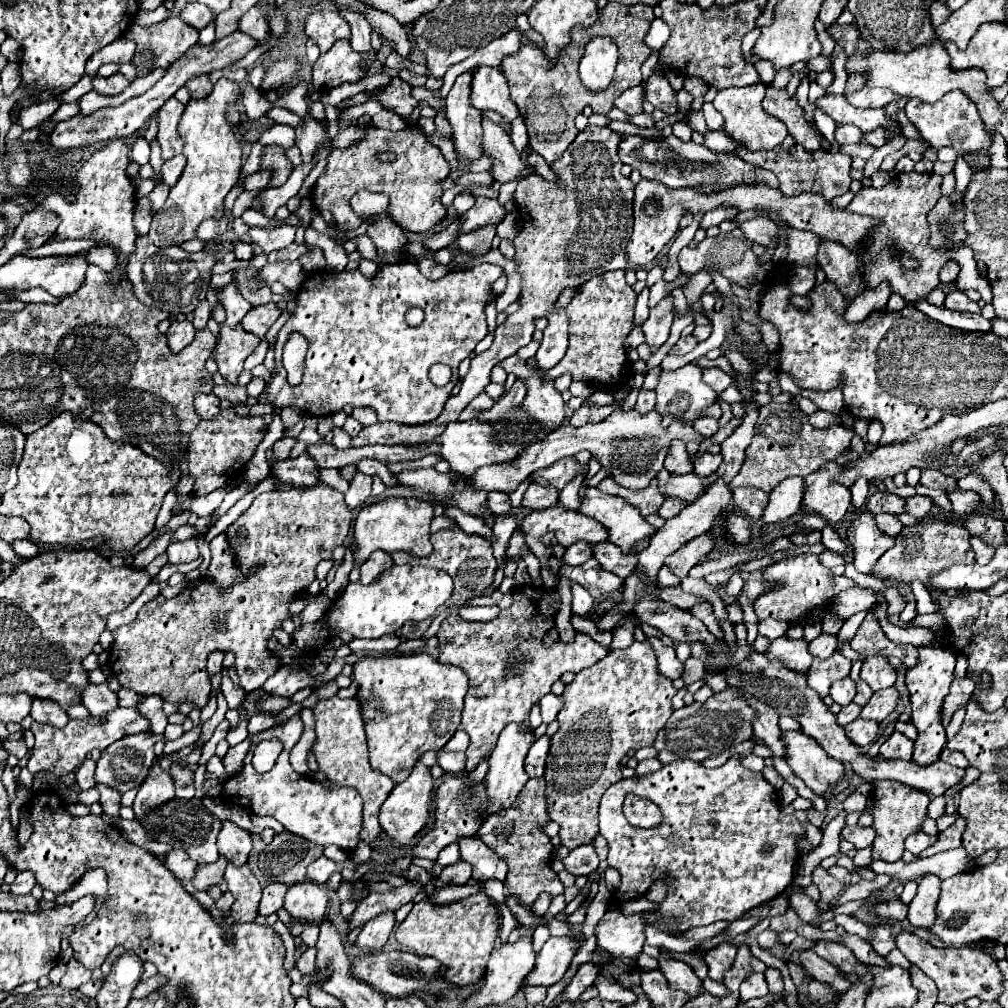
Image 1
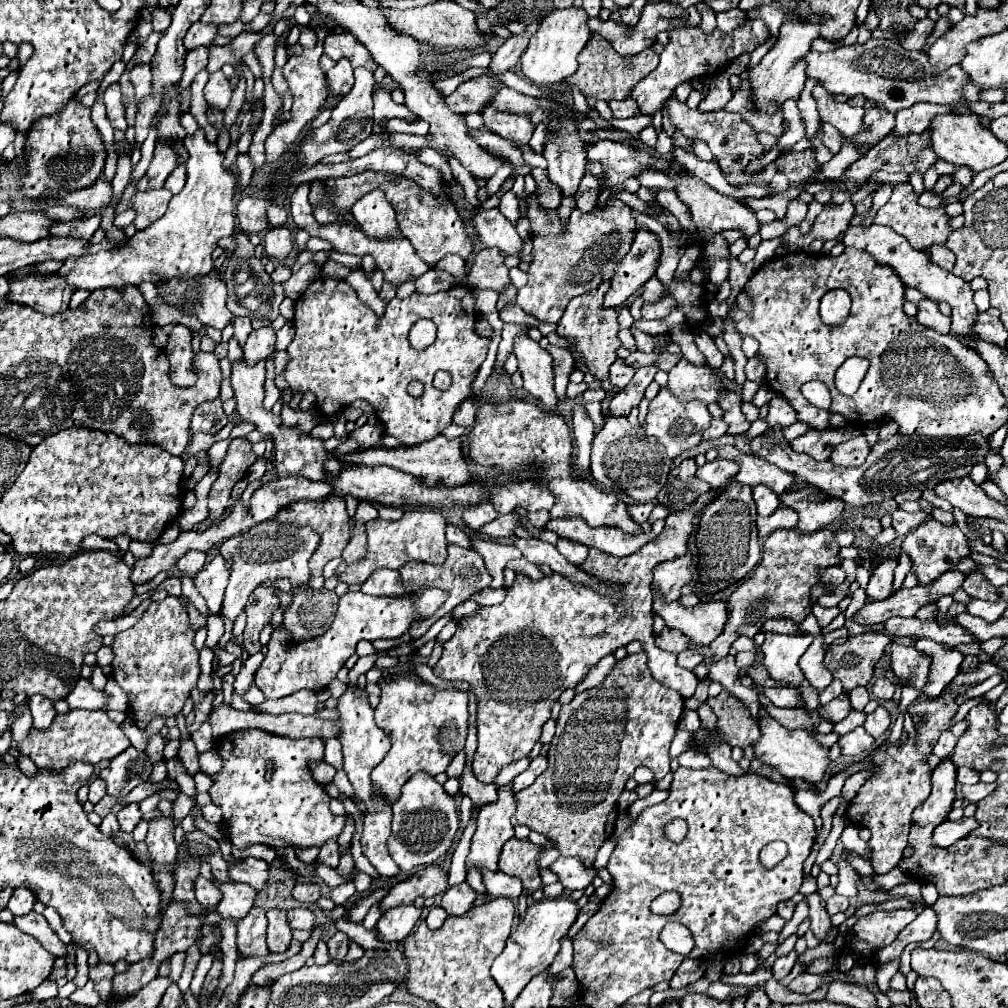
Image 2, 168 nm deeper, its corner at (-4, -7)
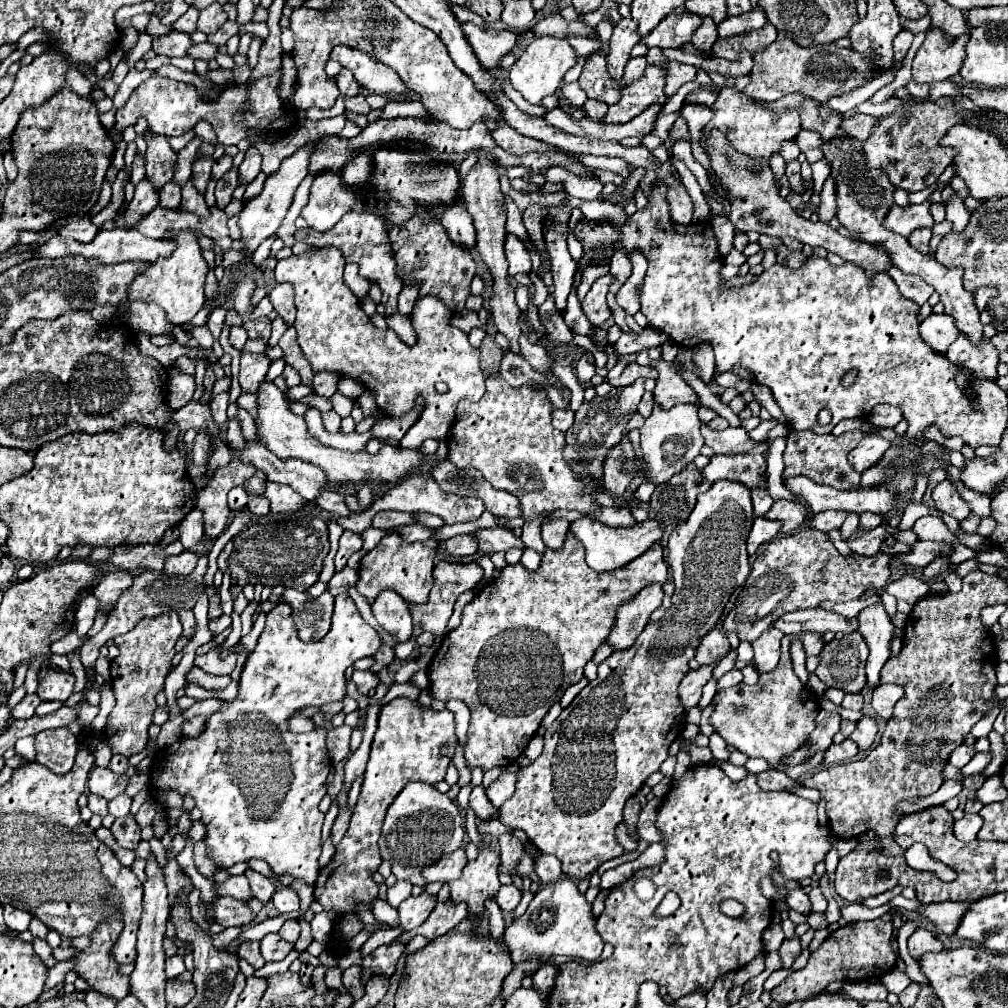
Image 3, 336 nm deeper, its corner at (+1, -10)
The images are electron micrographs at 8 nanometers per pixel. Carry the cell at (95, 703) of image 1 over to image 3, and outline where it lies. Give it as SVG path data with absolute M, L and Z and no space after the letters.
M60 668L54 672L38 672L38 688L36 694L40 700L60 700L66 702L74 688L74 676Z

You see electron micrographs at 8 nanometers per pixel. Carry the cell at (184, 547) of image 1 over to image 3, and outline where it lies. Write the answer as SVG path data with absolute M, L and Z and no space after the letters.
M184 550L182 554L168 556L164 560L164 574L168 574L168 576L174 576L174 574L188 576L196 568L196 562L198 562L198 556L194 552Z

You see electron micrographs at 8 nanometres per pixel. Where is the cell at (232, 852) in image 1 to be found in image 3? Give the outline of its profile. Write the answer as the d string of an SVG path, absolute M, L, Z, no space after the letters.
M246 870L246 878L250 880L250 888L252 888L252 894L262 902L262 904L266 904L270 898L272 898L272 894L276 892L276 886L274 886L274 882L270 880L270 878L266 878L266 876L262 876L260 872L254 872L254 870Z

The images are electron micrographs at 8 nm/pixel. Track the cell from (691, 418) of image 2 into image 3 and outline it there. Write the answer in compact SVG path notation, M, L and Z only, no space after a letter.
M678 404L670 410L654 406L652 416L640 430L640 444L646 462L646 480L654 482L656 486L664 484L674 474L682 472L690 462L694 462L694 458L700 454L700 448L704 446L704 438L700 434L698 408L694 404Z

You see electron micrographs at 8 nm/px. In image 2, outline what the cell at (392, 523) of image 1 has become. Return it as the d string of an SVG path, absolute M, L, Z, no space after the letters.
M407 509L399 521L383 521L373 519L365 523L367 531L367 555L351 565L347 565L341 581L345 583L363 583L375 569L389 567L399 569L403 563L411 559L427 561L427 563L443 563L447 557L445 547L445 519L441 513L431 509Z

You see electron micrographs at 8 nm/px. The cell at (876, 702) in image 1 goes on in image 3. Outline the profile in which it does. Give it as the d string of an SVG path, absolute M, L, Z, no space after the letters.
M864 716L864 718L856 724L856 730L850 734L850 738L858 744L858 750L860 750L860 752L866 752L866 750L874 744L876 732L878 732L876 720L870 718L870 716Z

